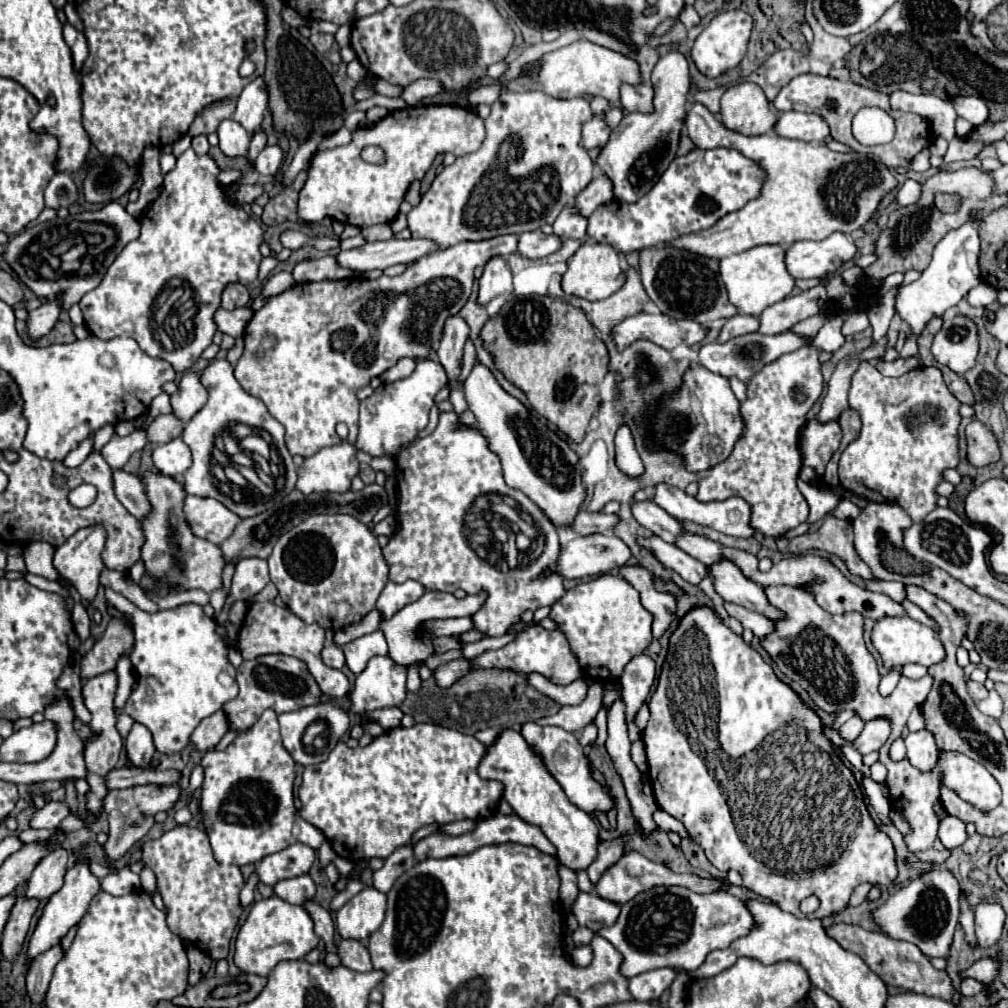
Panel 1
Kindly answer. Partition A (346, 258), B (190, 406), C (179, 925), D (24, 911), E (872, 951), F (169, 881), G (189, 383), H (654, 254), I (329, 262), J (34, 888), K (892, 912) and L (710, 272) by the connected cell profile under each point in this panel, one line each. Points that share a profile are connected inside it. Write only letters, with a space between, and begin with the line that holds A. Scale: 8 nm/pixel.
A
B G
C F
D
E
H L
I
J
K

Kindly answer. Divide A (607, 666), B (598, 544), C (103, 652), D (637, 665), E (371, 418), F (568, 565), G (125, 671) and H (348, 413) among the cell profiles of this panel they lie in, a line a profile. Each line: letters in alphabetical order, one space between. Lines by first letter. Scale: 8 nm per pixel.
A
B F
C
D
E
G
H

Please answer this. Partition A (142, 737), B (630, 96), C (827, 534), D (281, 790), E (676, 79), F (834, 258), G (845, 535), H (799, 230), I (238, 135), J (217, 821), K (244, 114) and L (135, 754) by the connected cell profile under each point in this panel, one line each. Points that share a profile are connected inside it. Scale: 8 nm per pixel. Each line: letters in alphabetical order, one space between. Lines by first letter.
A L
B
C G
D J
E
F
H
I
K

